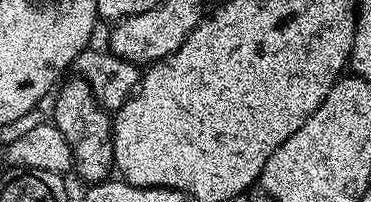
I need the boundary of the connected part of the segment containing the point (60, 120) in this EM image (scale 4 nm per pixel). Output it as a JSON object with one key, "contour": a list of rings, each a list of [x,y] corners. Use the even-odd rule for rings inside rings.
{"contour":[[[80,76],[66,77],[56,87],[51,121],[63,132],[63,140],[73,153],[73,170],[85,181],[96,184],[106,181],[114,173],[113,164],[113,120],[110,111],[97,103],[89,85]],[[57,94],[57,99],[56,98]],[[110,173],[110,174],[109,174]]]}

